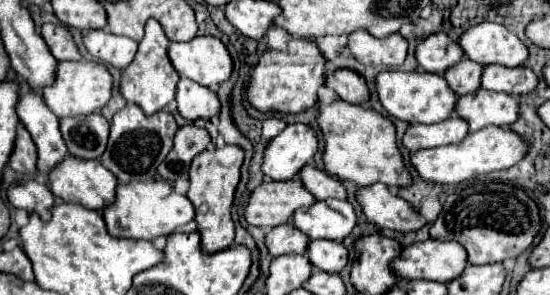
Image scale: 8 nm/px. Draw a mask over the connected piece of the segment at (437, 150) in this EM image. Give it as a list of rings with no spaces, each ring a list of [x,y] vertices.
[[[484,127],[476,133],[468,133],[460,143],[416,151],[412,155],[412,165],[416,167],[420,177],[424,177],[430,183],[454,185],[478,175],[510,169],[524,157],[526,157],[526,141],[520,135],[514,135],[514,131],[502,127]]]

